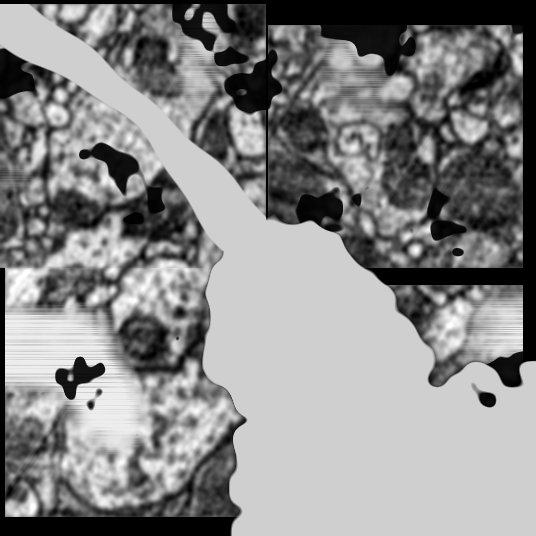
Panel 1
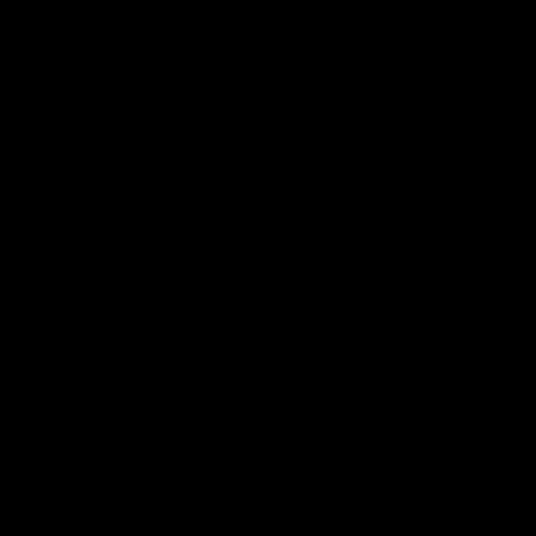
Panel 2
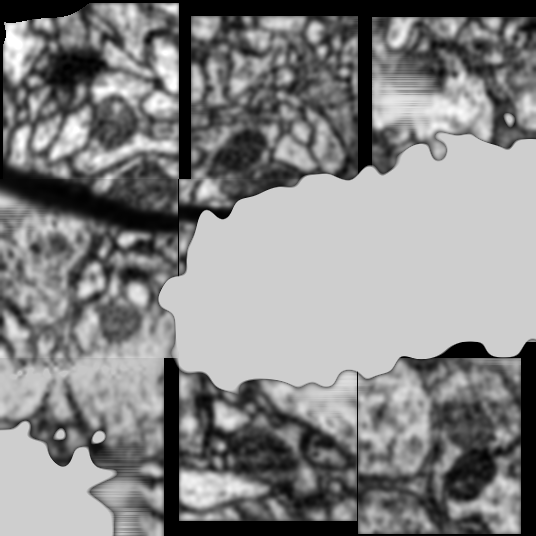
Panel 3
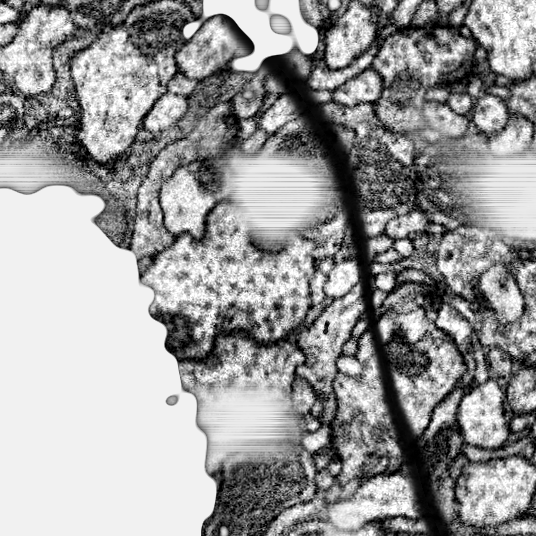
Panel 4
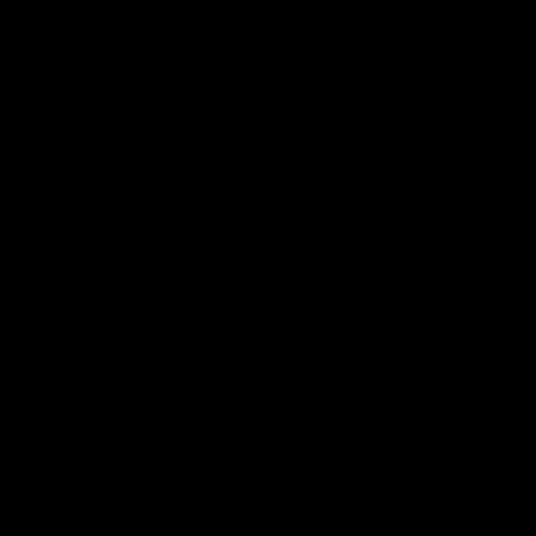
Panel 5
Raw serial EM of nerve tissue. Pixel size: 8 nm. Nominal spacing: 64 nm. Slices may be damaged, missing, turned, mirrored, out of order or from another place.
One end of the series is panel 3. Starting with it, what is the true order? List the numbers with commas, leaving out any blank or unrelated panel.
3, 4, 1

